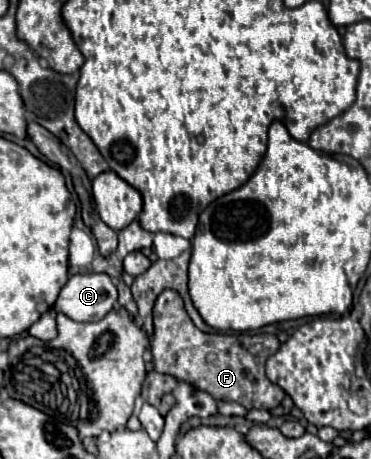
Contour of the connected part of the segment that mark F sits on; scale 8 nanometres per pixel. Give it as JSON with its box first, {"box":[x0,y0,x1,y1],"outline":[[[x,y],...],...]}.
{"box":[150,290,286,410],"outline":[[[164,290],[154,304],[154,340],[150,344],[150,350],[154,356],[156,372],[170,374],[180,382],[188,382],[196,390],[208,392],[214,400],[238,402],[248,410],[252,410],[252,408],[272,410],[276,406],[280,406],[286,392],[282,388],[274,386],[264,374],[264,362],[268,360],[268,356],[272,356],[278,350],[278,346],[280,346],[280,342],[274,334],[204,334],[204,332],[200,332],[188,318],[188,314],[184,312],[182,298],[178,298],[178,294],[174,294],[174,290]]]}

